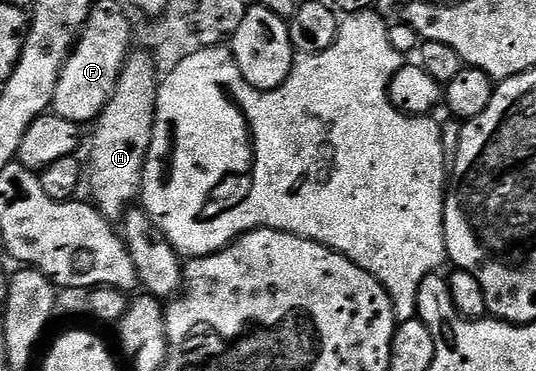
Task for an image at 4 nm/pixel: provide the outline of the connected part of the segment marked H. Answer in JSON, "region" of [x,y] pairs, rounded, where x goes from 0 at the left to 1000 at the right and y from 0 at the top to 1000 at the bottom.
{"region":[[[243,140],[207,267],[172,340],[174,394],[166,402],[166,445],[162,434],[162,509],[166,499],[174,518],[172,550],[194,585],[231,588],[233,566],[257,539],[271,420],[278,415],[285,372],[295,237],[291,151],[284,140]]]}

